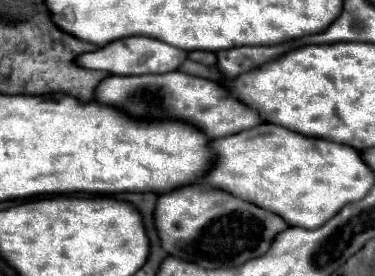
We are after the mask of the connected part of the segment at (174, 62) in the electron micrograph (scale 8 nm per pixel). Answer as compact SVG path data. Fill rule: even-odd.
M134 35L128 39L116 39L116 43L108 43L98 51L84 53L78 59L80 67L86 69L100 69L100 71L110 71L114 75L144 75L144 73L170 73L176 71L182 61L188 59L188 51L180 51L178 47L172 47L164 41Z

